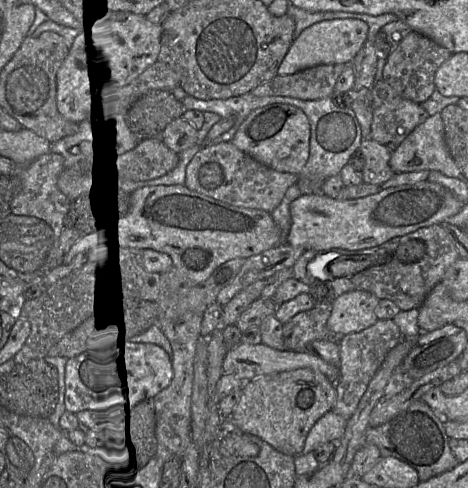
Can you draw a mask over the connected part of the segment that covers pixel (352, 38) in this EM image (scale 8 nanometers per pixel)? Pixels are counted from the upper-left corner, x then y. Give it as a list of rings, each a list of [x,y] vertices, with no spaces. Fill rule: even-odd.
[[[334,19],[316,23],[293,40],[277,74],[292,75],[325,64],[349,64],[366,42],[368,30],[369,26],[359,19]]]

